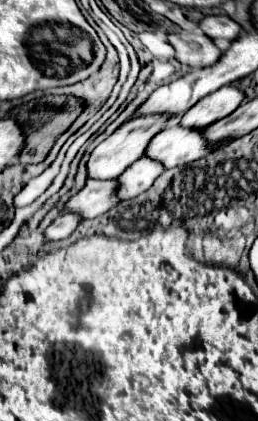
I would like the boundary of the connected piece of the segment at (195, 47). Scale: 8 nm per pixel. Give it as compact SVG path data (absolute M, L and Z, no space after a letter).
M187 33L187 35L169 35L177 51L177 59L189 67L211 67L215 65L223 51L213 43L211 37L205 33Z

